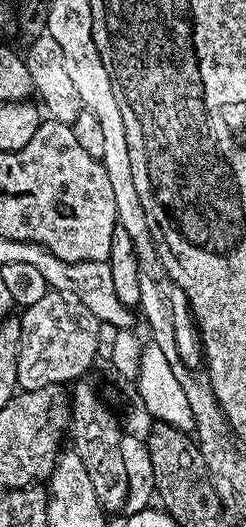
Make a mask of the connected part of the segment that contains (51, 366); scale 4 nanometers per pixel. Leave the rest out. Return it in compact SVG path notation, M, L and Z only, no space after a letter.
M48 290L39 302L20 314L21 352L18 356L19 389L40 390L81 379L93 363L99 347L101 323L81 299L65 292Z

